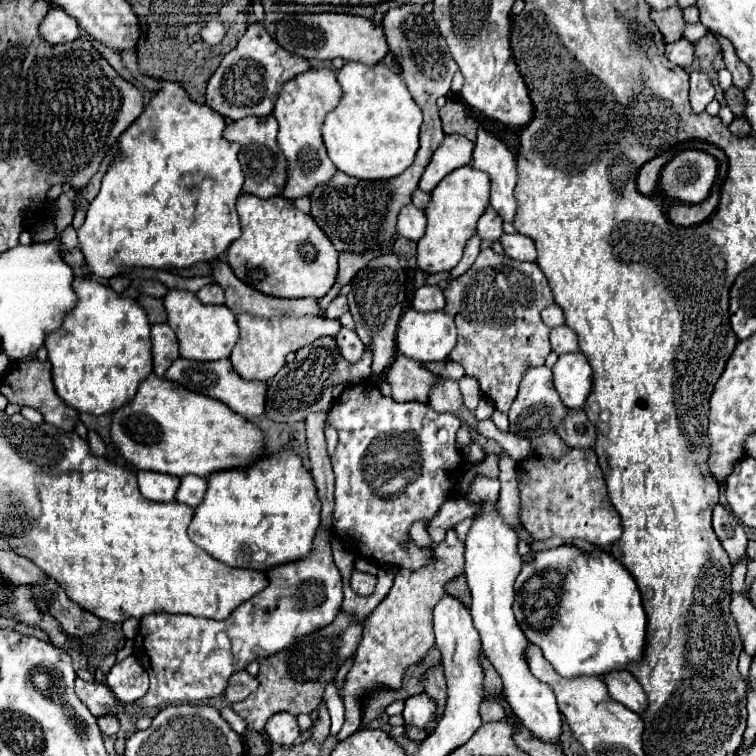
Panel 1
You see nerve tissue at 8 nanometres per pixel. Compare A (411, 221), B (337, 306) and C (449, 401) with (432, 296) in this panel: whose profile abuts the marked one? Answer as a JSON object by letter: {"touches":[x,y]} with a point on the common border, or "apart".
{"A":"apart","B":"apart","C":"apart"}

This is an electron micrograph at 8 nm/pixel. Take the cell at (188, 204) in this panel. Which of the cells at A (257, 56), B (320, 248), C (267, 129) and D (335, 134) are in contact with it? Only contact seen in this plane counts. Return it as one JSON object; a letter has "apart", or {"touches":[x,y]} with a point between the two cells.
{"A":{"touches":[216,111]},"B":{"touches":[240,224]},"C":{"touches":[237,156]},"D":"apart"}

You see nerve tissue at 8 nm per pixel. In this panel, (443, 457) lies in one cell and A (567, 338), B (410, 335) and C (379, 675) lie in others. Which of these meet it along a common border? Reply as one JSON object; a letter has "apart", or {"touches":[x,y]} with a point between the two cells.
{"A":"apart","B":"apart","C":{"touches":[424,565]}}

